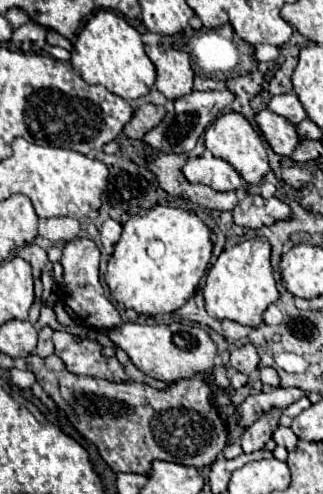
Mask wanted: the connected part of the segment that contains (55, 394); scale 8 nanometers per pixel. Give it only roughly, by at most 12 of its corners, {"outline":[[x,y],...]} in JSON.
{"outline":[[26,357],[116,473],[202,471],[228,445],[224,365],[154,389]]}

